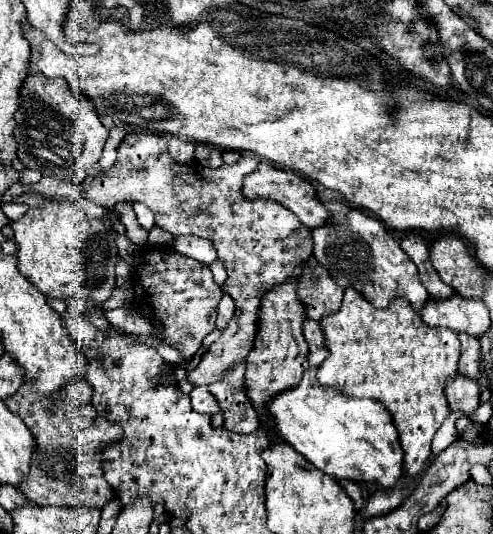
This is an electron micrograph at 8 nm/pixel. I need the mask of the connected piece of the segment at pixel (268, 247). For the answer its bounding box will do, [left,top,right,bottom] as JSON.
[81,130,313,386]

